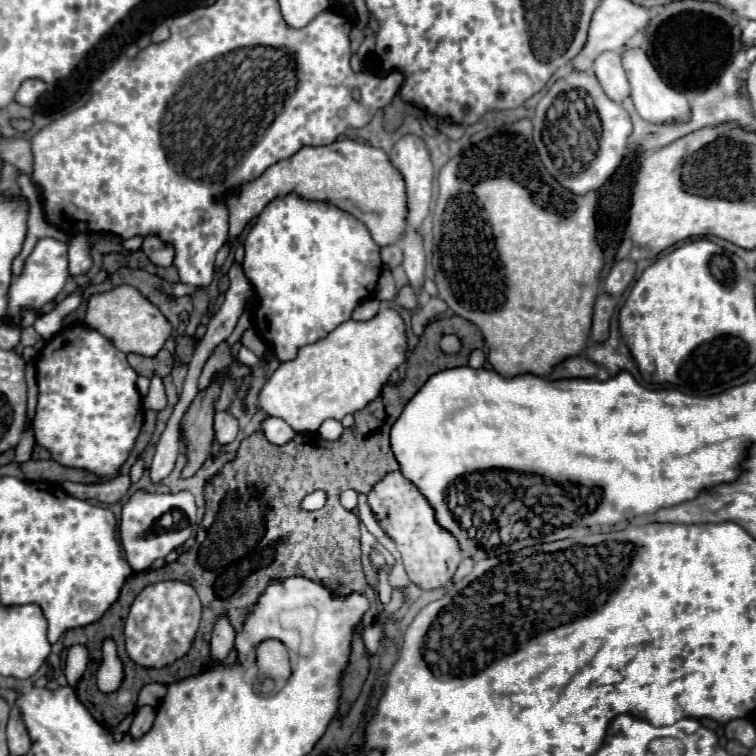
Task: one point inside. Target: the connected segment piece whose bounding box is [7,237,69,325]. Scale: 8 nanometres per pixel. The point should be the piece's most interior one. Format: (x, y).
(45, 272)

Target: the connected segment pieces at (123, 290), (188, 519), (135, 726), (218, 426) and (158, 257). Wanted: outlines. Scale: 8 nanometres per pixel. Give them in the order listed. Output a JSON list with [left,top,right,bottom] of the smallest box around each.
[[83,285,171,357],[121,491,195,571],[129,707,155,737],[215,411,239,445],[143,235,173,267]]

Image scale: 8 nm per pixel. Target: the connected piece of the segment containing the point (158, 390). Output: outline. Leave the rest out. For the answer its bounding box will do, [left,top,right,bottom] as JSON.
[143,377,167,411]

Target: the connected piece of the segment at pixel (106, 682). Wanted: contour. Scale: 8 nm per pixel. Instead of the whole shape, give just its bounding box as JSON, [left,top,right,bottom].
[97,639,123,693]

